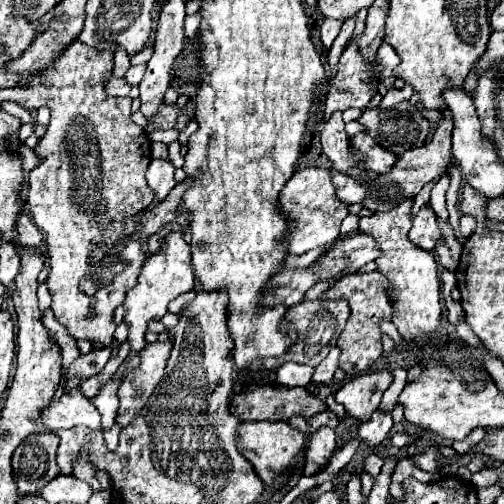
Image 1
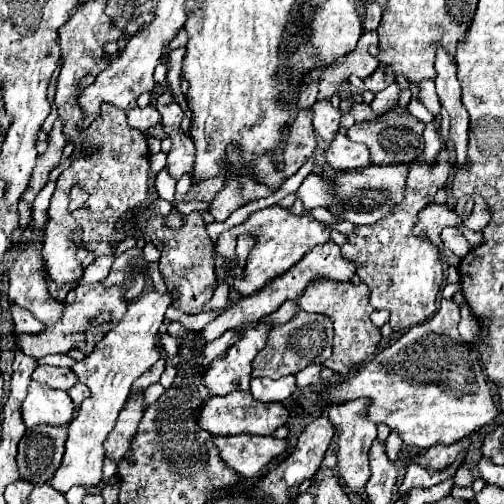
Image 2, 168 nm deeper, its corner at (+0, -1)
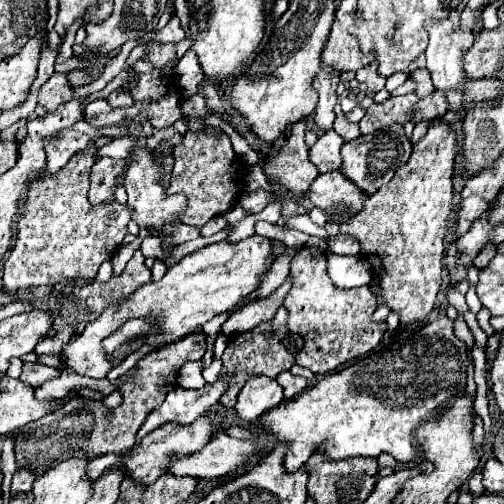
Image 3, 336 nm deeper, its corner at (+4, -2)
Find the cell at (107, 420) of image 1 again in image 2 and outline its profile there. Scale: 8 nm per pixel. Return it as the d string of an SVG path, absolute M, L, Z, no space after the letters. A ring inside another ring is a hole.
M156 290L144 292L136 302L128 304L126 314L112 326L112 330L104 334L94 350L84 360L72 366L74 374L82 384L90 388L92 396L80 404L80 414L70 424L64 460L56 474L48 480L54 490L66 494L72 486L96 486L102 480L104 440L112 432L112 426L116 426L116 418L130 396L134 380L142 376L148 368L152 368L160 358L158 330L164 322L164 312L172 304L172 300L172 294L158 294Z

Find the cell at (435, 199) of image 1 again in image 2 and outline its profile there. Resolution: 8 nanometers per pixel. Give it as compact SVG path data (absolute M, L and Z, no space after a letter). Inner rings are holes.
M444 228L440 238L442 238L444 248L448 248L458 258L464 258L470 252L470 244L466 242L464 234L460 232L460 228Z

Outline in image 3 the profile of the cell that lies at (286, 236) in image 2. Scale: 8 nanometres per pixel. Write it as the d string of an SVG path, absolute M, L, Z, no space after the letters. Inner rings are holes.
M252 235L238 243L228 243L228 241L212 243L208 247L202 247L182 257L176 265L172 265L166 271L162 281L152 281L152 283L146 283L144 287L138 287L128 299L122 299L116 307L108 307L96 321L88 323L84 333L64 349L64 355L66 355L64 359L68 367L72 367L80 375L88 375L96 379L106 377L116 363L120 363L126 355L130 355L144 343L142 339L132 345L124 345L116 351L116 355L112 355L110 361L106 359L106 353L100 341L106 335L110 335L116 327L120 327L120 323L132 317L146 317L146 315L154 317L152 329L148 331L146 339L158 347L158 345L182 339L184 335L192 333L196 327L204 325L218 313L232 311L250 293L258 289L262 277L270 271L270 265L276 259L272 253L272 247L274 247L272 239L262 235Z

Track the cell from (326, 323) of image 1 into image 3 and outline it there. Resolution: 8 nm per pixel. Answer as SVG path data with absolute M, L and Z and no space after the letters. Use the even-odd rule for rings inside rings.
M282 305L280 309L278 309L278 313L268 321L268 323L260 323L258 327L254 327L252 331L246 331L246 333L240 333L240 335L232 335L230 339L228 339L228 347L226 347L226 351L224 351L224 355L222 355L222 365L224 365L224 371L220 373L220 375L224 375L224 373L232 373L232 377L230 377L230 385L228 385L228 391L222 395L222 399L220 399L220 403L224 405L224 407L232 407L234 403L236 403L236 395L238 395L238 391L240 391L240 387L252 377L252 375L268 375L268 377L278 377L278 373L282 373L282 371L288 371L296 361L294 361L294 353L288 349L288 345L286 345L286 341L292 337L292 333L288 331L288 311L286 311L286 307Z

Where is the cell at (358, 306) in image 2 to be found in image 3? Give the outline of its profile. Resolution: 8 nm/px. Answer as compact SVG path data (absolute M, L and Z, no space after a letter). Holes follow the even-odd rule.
M302 247L292 259L290 267L292 289L284 299L290 313L288 329L304 337L304 349L296 353L296 363L308 367L316 375L328 375L328 371L370 353L382 339L386 323L374 323L372 313L376 311L376 297L370 287L358 289L336 289L324 269L324 251L316 247Z

